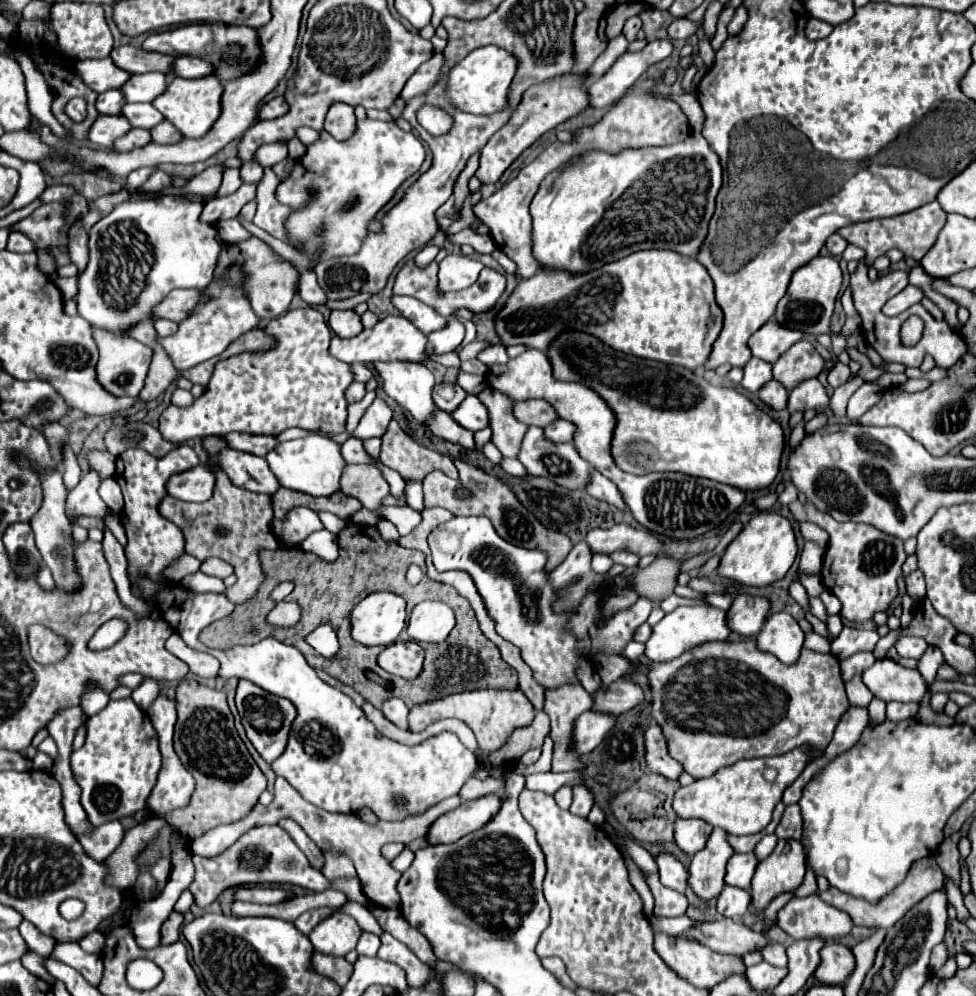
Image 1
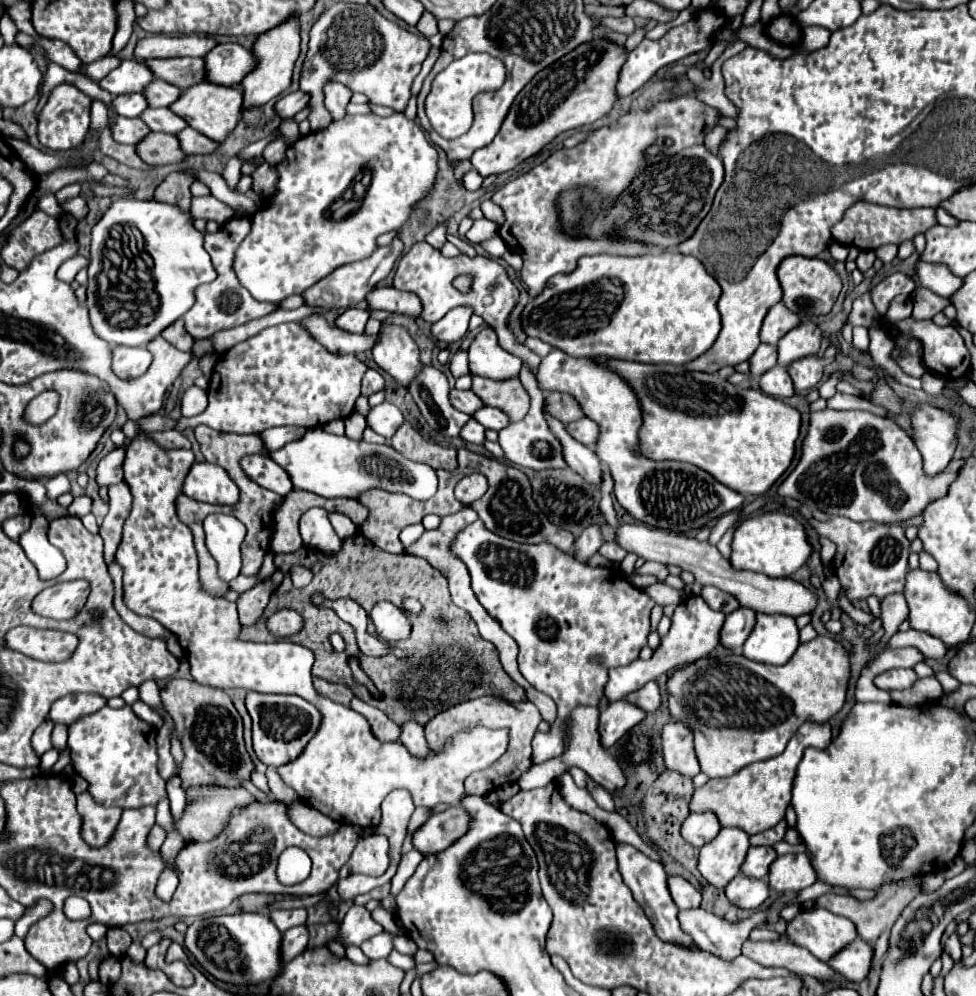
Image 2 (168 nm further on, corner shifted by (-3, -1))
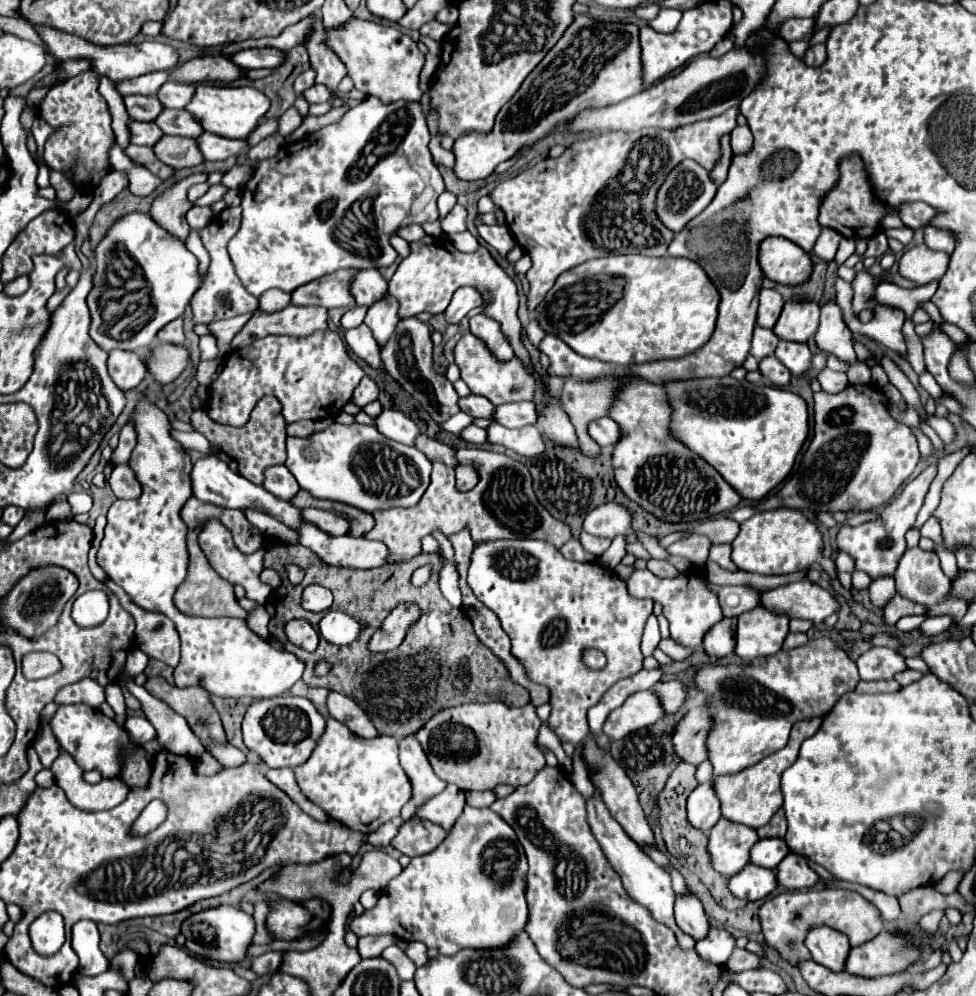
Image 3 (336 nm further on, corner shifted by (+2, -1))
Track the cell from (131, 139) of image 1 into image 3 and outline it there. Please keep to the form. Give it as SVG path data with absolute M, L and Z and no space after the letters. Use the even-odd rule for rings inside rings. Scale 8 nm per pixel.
M164 136L156 146L154 146L156 156L180 170L180 168L192 168L204 162L204 156L198 148L198 142L194 138L182 138L182 136Z

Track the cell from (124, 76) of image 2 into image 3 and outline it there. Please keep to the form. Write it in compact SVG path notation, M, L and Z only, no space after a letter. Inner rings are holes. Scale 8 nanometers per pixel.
M152 72L148 76L140 76L140 78L134 78L134 80L128 80L128 82L122 82L118 86L118 92L122 96L128 96L128 94L144 94L144 96L154 96L160 86L168 80L168 72Z

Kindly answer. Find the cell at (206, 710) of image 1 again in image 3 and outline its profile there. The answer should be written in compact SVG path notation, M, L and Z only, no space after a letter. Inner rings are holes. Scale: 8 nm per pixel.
M150 676L144 688L164 704L168 704L176 714L184 716L192 732L202 740L226 742L222 722L214 710L210 696L202 688L176 688L170 686L162 676Z

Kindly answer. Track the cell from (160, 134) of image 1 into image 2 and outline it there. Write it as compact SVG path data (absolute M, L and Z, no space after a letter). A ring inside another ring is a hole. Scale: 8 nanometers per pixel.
M185 128L183 132L177 134L177 138L179 138L179 144L185 154L209 154L219 146L217 142L209 140L207 136L199 134L193 128Z

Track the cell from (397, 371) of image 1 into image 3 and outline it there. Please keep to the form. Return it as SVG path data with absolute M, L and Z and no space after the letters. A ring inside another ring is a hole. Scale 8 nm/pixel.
M390 294L382 296L382 300L376 300L374 304L368 306L368 314L364 322L374 332L378 344L380 346L386 344L386 340L394 334L398 324L398 300L394 300L394 296Z

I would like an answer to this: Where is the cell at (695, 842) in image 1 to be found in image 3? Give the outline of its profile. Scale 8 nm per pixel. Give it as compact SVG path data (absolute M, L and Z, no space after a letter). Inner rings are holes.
M712 782L698 784L688 796L688 820L694 828L708 832L722 818L720 800L714 792Z

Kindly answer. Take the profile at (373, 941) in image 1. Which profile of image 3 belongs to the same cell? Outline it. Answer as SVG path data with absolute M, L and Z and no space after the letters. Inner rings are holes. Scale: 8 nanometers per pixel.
M362 936L358 940L358 952L362 958L380 956L382 950L396 942L396 936Z

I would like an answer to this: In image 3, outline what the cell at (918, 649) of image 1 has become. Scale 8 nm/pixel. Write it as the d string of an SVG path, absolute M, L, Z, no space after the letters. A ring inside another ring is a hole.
M870 648L856 660L862 680L890 680L906 670L904 656L890 648Z

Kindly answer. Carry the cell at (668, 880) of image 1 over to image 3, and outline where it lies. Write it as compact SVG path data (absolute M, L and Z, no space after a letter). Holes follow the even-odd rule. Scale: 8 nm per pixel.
M694 894L684 898L678 896L674 910L676 910L676 924L682 932L692 936L694 940L704 940L708 936L710 922L708 916L704 914L700 900Z

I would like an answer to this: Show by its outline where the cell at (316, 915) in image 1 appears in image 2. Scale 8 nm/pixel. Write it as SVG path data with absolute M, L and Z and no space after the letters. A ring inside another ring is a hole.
M305 924L295 926L291 930L287 930L283 934L283 946L281 946L281 954L283 954L283 962L293 960L297 954L301 954L307 948L309 942L309 930Z

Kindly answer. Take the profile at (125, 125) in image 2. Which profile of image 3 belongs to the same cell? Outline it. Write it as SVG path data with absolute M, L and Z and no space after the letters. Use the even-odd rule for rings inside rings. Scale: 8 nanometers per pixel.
M130 122L130 132L132 132L132 144L144 144L144 146L154 146L164 132L158 128L154 122Z

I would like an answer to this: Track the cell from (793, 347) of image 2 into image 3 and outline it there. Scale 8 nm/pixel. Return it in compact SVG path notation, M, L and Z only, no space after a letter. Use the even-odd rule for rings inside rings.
M792 298L784 304L784 310L774 326L778 338L792 340L792 342L808 342L820 318L820 304L814 300L798 300Z

